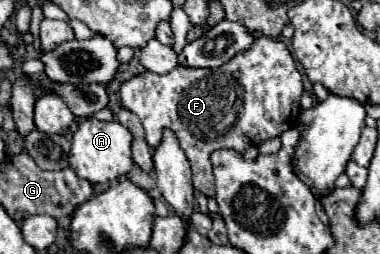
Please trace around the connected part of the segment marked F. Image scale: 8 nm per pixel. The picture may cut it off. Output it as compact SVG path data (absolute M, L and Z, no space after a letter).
M258 37L248 51L234 55L226 65L218 69L190 69L178 65L166 75L156 75L150 71L136 75L120 87L120 99L122 107L130 109L140 117L146 131L146 143L150 147L156 147L162 141L162 127L170 127L174 131L182 151L190 161L194 187L206 197L214 197L214 175L210 155L218 149L234 149L242 155L248 147L258 147L266 139L280 137L284 131L296 127L302 91L302 75L296 69L286 45L278 39Z

